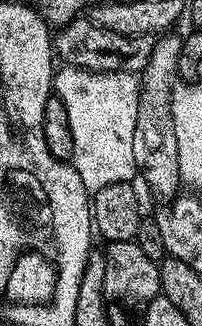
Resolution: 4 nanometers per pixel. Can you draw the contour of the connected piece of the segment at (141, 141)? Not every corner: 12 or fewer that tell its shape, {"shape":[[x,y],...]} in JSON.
{"shape":[[183,38],[151,47],[137,90],[133,166],[159,200],[181,190],[171,77]]}

